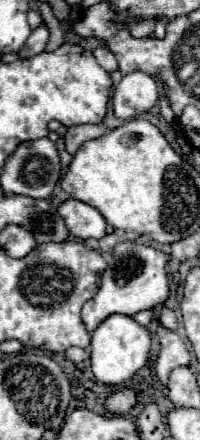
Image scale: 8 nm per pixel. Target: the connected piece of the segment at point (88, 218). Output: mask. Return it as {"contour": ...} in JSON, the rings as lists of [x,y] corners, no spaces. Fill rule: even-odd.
{"contour":[[[68,199],[58,207],[58,213],[66,221],[68,231],[80,239],[102,239],[106,235],[108,223],[92,205]]]}

